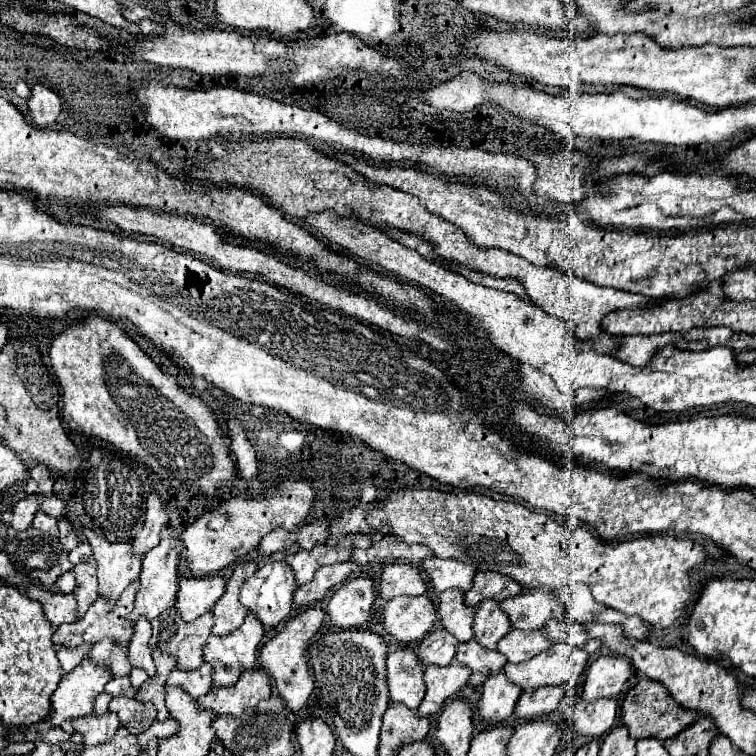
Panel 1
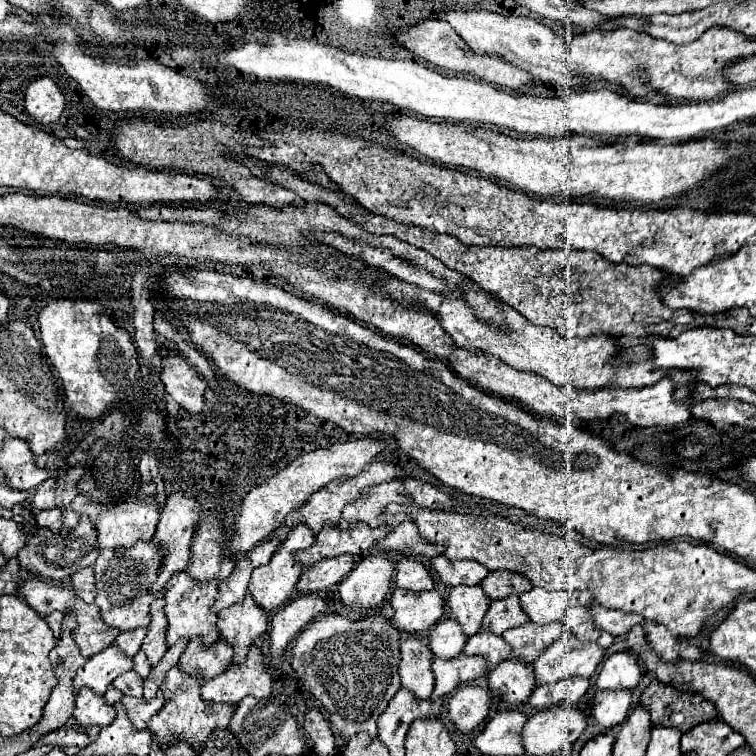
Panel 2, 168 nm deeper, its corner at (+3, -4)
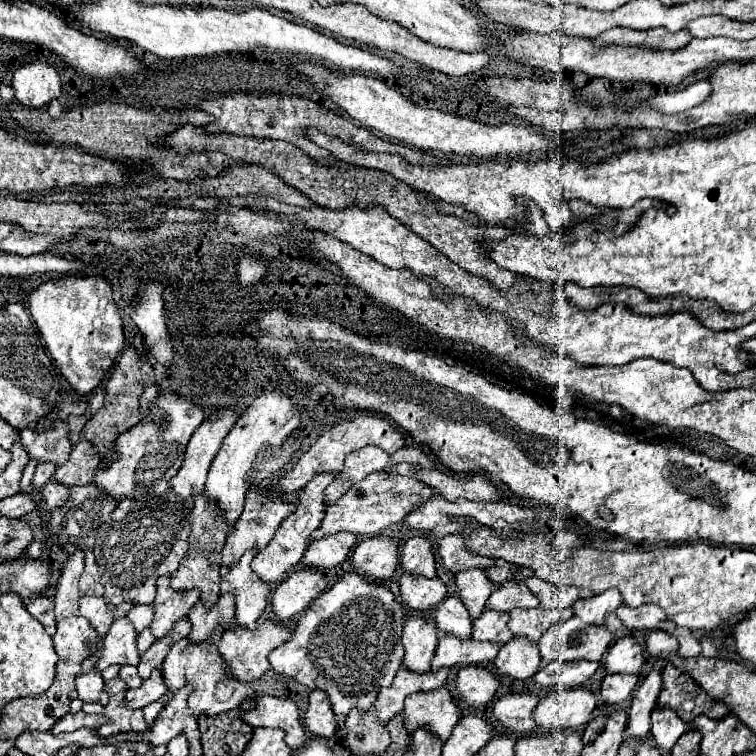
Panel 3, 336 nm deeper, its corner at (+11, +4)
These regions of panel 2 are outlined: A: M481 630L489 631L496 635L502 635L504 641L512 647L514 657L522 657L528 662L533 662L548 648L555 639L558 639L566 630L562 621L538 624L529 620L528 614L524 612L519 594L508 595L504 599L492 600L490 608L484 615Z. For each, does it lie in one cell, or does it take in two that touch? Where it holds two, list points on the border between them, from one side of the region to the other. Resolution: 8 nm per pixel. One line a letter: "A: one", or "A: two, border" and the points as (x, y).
A: two, border (528, 619), (526, 622), (509, 628), (502, 635)

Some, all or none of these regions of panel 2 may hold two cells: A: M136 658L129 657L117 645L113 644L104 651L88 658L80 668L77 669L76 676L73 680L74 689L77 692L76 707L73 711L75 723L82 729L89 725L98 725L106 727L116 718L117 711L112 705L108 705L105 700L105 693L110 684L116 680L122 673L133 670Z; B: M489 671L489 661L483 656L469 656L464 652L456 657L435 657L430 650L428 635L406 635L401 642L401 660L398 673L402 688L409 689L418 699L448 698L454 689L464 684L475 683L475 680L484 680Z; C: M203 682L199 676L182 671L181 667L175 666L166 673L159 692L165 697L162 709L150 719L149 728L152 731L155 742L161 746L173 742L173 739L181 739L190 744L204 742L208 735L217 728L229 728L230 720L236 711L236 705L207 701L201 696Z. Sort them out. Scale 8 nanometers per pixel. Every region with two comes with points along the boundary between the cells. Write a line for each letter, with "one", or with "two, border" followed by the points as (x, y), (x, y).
A: two, border (77, 692), (86, 685), (95, 692), (104, 694)
B: two, border (435, 657), (430, 665), (434, 676), (431, 697)
C: one

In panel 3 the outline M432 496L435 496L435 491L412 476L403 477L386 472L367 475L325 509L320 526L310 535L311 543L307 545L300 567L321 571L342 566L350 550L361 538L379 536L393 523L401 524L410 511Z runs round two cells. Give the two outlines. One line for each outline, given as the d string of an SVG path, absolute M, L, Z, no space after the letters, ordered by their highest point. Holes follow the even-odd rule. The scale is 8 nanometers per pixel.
M377 472L367 475L352 485L336 503L325 509L323 519L316 531L310 535L310 541L317 541L336 533L351 533L359 539L379 536L381 531L393 523L401 524L414 508L435 496L435 491L412 476L393 475Z
M342 532L311 541L302 556L300 567L319 571L340 567L359 540L356 535Z

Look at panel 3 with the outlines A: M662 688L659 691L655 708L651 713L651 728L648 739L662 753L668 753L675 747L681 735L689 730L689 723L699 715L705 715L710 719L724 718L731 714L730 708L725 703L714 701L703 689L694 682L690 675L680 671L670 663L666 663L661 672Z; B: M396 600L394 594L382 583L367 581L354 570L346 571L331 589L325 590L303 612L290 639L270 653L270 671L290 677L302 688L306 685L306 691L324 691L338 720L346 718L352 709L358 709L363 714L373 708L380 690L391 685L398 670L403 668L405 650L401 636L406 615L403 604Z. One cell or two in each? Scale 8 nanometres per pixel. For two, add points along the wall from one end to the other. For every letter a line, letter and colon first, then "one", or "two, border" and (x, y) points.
A: two, border (655, 708), (669, 708), (688, 724)
B: one

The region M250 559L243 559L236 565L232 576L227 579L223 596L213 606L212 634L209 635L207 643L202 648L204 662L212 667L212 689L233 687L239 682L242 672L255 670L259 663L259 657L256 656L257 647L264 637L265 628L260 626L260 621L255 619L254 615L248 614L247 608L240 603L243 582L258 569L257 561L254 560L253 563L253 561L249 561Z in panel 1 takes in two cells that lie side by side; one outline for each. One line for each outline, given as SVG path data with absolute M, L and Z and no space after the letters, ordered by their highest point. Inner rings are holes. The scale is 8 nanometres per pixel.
M251 558L243 559L235 567L232 576L227 579L225 592L218 603L213 606L212 615L214 625L212 634L226 637L239 628L247 618L247 608L240 603L240 592L243 582L251 573L257 571L257 561L249 561Z
M247 614L247 618L236 631L226 637L210 634L208 641L202 648L204 662L212 667L211 688L233 687L239 682L242 672L255 670L259 663L256 656L257 647L264 637L265 628L260 626L260 621L254 615Z

